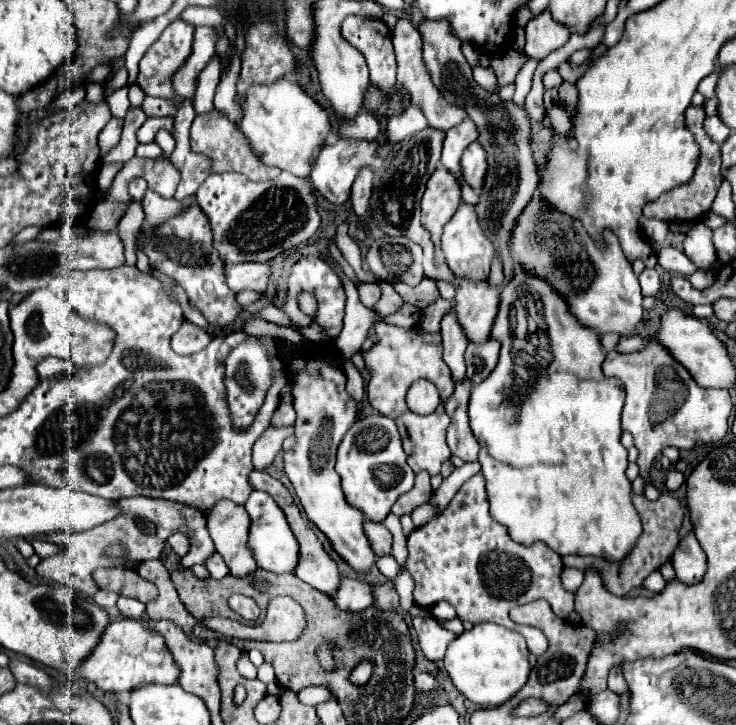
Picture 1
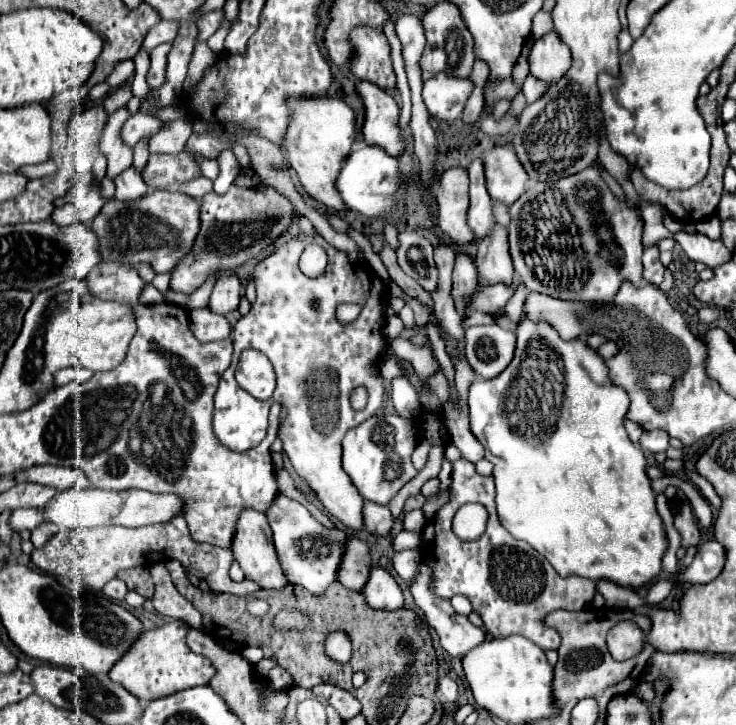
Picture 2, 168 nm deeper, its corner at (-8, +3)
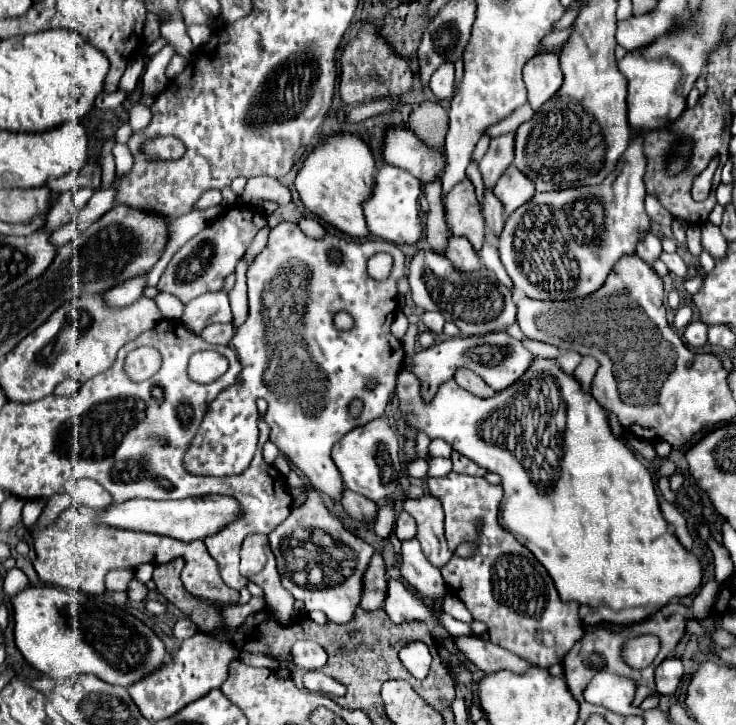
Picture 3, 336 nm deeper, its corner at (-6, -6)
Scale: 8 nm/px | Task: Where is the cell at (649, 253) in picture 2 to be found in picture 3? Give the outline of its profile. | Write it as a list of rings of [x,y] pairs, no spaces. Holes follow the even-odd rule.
[[[646,232],[646,236],[644,236],[642,240],[638,240],[638,250],[636,250],[636,254],[638,254],[644,262],[652,264],[652,262],[660,256],[660,252],[662,252],[660,238],[654,236],[652,232]]]

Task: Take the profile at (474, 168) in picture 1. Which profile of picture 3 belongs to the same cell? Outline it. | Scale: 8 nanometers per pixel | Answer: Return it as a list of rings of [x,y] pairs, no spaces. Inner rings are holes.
[[[510,166],[502,178],[494,186],[494,194],[504,204],[506,216],[510,216],[516,208],[526,204],[534,196],[534,182],[530,182],[518,168]]]

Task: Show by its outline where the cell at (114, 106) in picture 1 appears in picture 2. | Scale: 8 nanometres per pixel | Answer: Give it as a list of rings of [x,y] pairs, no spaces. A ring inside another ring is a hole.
[[[125,106],[120,108],[110,115],[110,121],[102,133],[100,149],[108,157],[108,169],[106,169],[108,179],[118,177],[122,171],[126,171],[132,165],[134,153],[120,141],[120,129],[131,116],[133,114],[127,111]]]

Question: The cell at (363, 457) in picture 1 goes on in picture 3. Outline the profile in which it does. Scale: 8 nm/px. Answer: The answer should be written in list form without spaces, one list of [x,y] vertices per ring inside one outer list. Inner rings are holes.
[[[384,418],[370,420],[368,424],[344,434],[332,448],[332,460],[342,474],[344,486],[374,502],[400,490],[398,480],[402,476],[402,464],[398,458],[398,438]]]

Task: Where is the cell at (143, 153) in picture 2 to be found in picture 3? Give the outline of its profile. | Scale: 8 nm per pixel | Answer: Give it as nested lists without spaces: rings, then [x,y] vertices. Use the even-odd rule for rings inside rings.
[[[134,104],[130,110],[132,130],[142,130],[142,126],[148,126],[148,122],[150,122],[150,110],[144,104]]]

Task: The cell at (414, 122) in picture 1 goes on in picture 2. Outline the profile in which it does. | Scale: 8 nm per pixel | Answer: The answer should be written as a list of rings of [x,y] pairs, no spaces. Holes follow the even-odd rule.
[[[438,73],[424,83],[422,97],[432,119],[450,123],[462,115],[462,109],[472,91],[474,83],[470,79],[458,79],[446,73]]]

